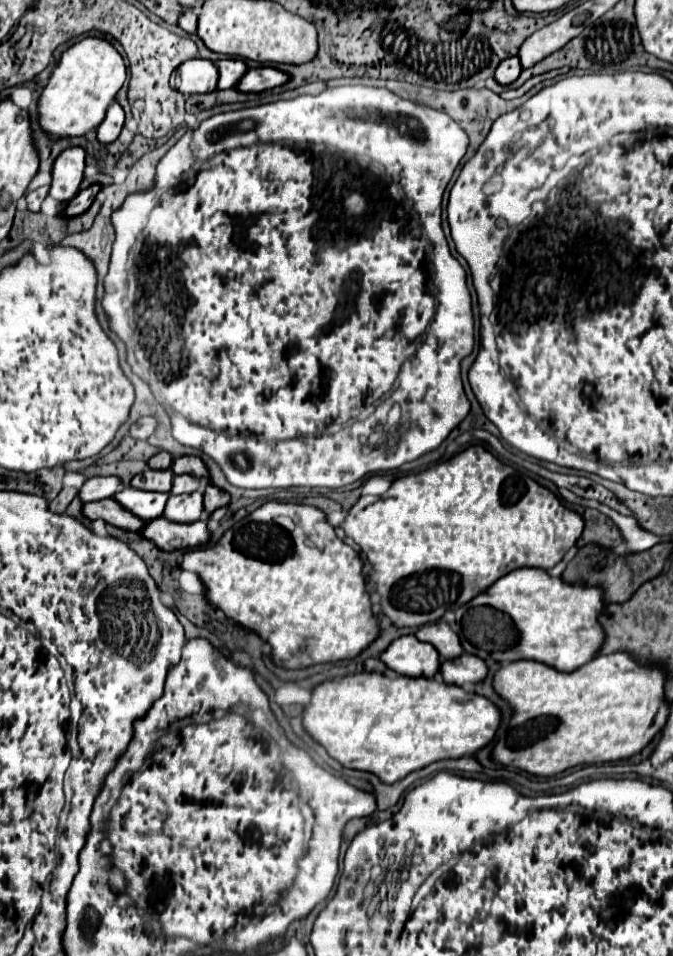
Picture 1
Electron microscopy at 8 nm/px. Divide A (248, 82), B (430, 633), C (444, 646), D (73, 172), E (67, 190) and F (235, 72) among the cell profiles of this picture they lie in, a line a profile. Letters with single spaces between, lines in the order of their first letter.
A
B C
D E
F

